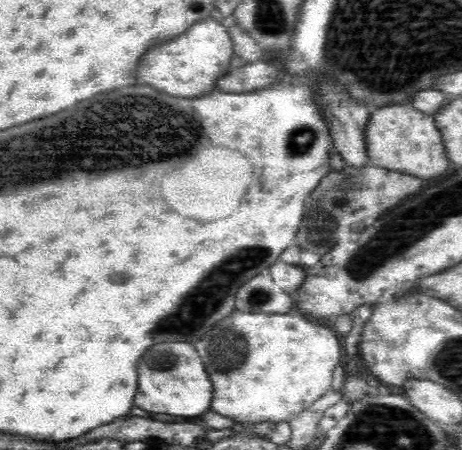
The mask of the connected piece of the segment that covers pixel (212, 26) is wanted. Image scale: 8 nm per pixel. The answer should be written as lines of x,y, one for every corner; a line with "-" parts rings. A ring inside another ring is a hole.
202,19
182,36
176,36
174,40
146,52
138,64
136,80
138,84
150,84
180,98
202,96
214,88
214,82
220,78
220,74
230,70
232,52
232,39
226,28
216,19

